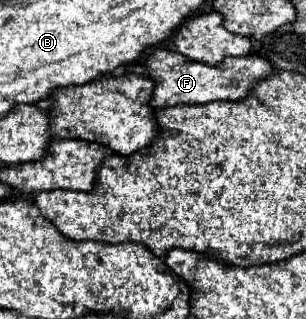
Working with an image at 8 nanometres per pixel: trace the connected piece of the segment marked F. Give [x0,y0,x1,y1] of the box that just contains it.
[147,49,275,109]

